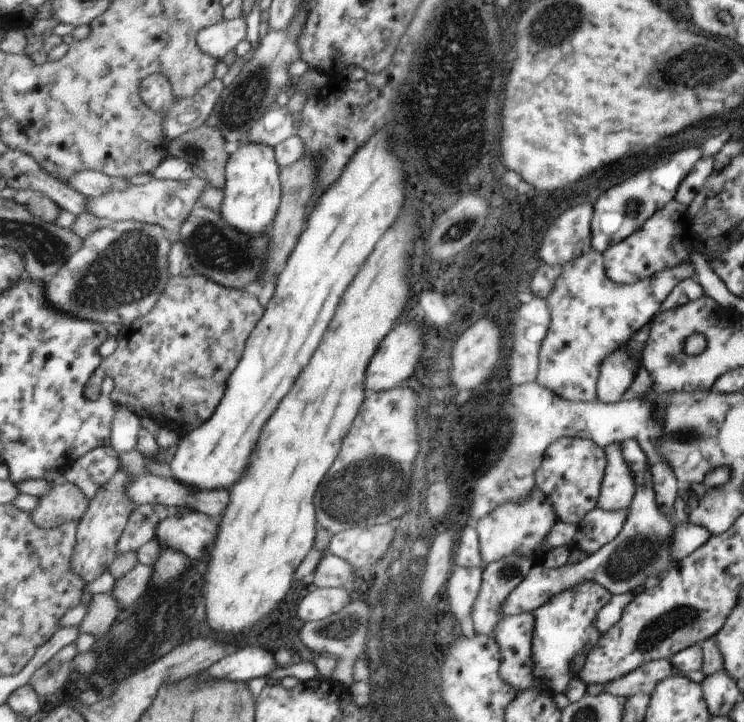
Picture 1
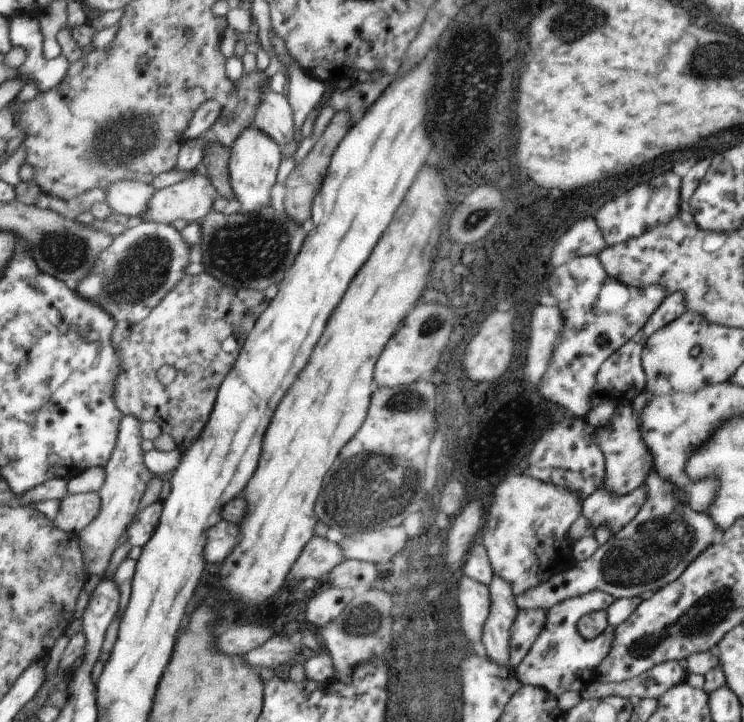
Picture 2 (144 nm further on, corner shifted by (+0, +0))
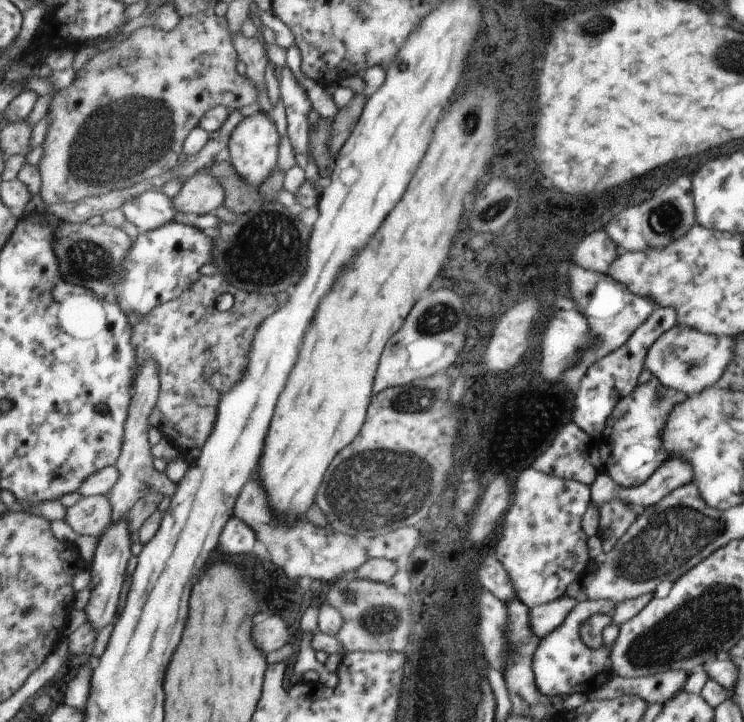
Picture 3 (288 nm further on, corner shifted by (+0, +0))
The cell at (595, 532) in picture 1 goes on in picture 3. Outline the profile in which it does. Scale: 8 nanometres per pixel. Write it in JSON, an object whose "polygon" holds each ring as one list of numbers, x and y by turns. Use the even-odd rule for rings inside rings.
{"polygon":[[673,456,673,458,665,460,665,462,663,462,641,486,637,486,637,488,621,488,621,486,617,486,617,484,609,478,609,474,605,474,605,472,601,470,601,472,597,472,595,482,589,486,589,490,591,490,591,506,599,508,599,506,607,504,609,500,621,500,621,502,625,502,627,506,631,506,635,514,641,514,645,508,657,504,657,502,663,500,669,492,673,492,673,490,677,490,677,488,689,484,691,480,693,480,693,468,691,468,689,462,685,462,685,460,679,458,679,456]]}

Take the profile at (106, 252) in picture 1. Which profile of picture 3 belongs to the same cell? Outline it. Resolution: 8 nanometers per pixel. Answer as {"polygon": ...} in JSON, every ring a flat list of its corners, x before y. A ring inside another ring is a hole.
{"polygon":[[169,222,157,230,143,232,135,238,127,258,123,260,121,282,111,300,121,302,121,310,125,314,133,312,147,316,153,308,173,302,185,290,189,290,199,278,199,268,207,264,211,256,211,238,195,226]]}

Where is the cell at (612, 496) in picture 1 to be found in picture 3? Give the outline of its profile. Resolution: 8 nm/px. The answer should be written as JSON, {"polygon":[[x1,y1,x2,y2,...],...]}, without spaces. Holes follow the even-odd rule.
{"polygon":[[647,368,637,376,637,384,629,396,623,396,613,404,615,408,607,416,605,430,597,440,599,448,599,464,609,478,621,488,637,488,641,486,667,458,667,450,663,448,663,440,659,438,671,410,677,404,683,404,689,396,675,388,665,388]]}

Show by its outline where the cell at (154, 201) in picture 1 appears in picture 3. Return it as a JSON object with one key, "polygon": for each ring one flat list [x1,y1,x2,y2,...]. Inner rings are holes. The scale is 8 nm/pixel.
{"polygon":[[195,174,183,182,179,194,171,200,177,212,205,216,215,214,215,210,223,206,225,192,219,180,211,174]]}

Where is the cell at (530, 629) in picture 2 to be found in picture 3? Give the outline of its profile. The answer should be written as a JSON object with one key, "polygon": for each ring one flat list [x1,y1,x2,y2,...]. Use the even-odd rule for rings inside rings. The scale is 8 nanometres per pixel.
{"polygon":[[557,598,549,604,533,606,529,610,531,612,529,616,531,616,531,628,533,628,535,636,539,636,543,640,547,634,557,630,575,606,577,606,575,598]]}

